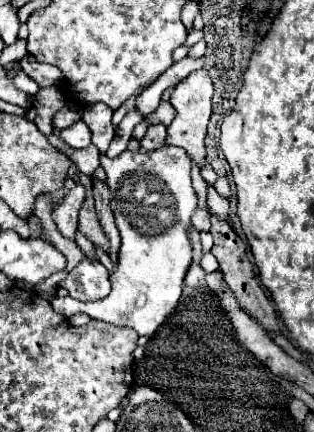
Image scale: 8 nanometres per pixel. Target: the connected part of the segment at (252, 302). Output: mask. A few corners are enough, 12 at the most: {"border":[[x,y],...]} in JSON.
{"border":[[212,216],[212,254],[242,310],[268,334],[278,318],[246,244]]}

